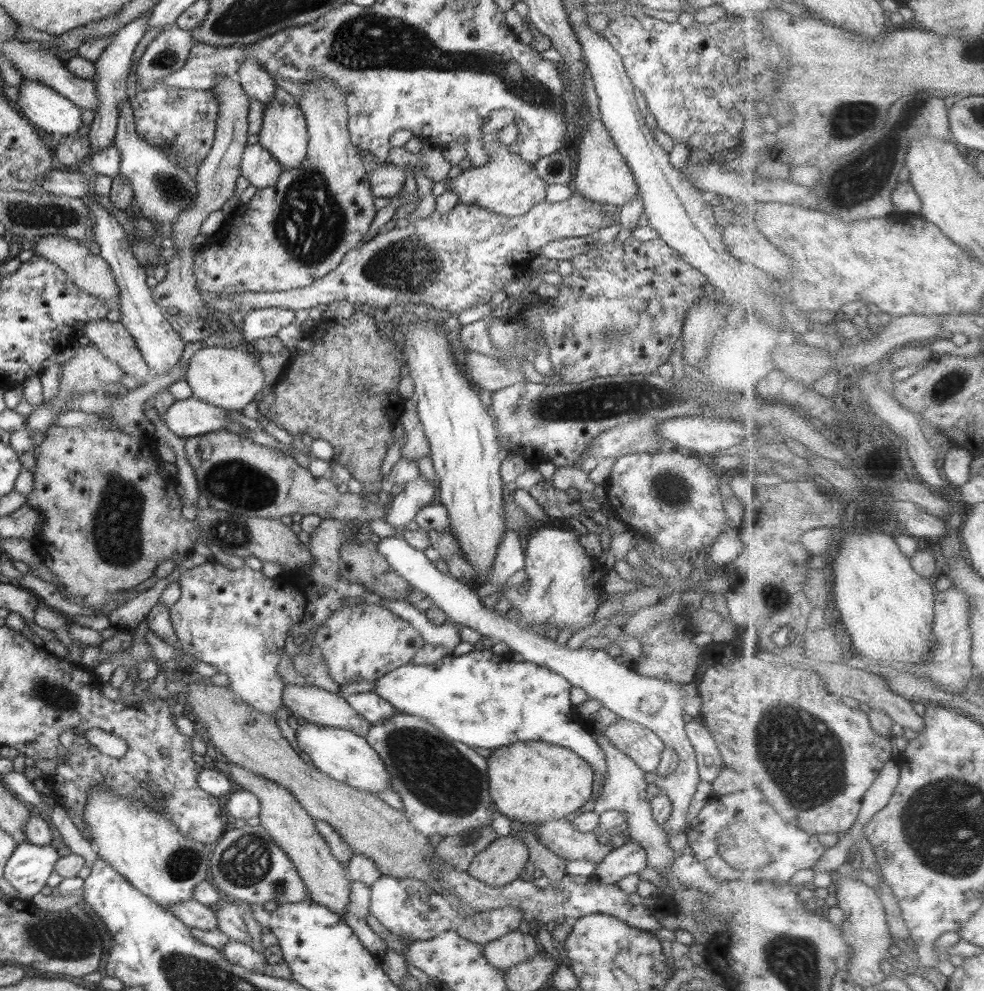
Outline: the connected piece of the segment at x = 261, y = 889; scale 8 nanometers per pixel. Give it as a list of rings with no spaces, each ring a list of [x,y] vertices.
[[[260,823],[256,826],[246,824],[241,828],[228,827],[210,854],[209,879],[223,897],[240,898],[250,905],[263,905],[269,900],[275,900],[278,905],[297,903],[308,898],[297,868]]]

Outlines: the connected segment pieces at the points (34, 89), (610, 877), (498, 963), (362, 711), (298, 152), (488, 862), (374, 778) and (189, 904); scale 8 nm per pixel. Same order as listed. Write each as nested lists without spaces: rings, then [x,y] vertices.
[[[28,77],[21,78],[21,86],[18,90],[18,101],[14,104],[32,125],[41,133],[48,132],[54,135],[72,135],[84,124],[82,124],[81,109],[77,105],[60,96],[58,92],[39,80],[32,80]]]
[[[628,842],[612,849],[599,863],[590,878],[600,884],[617,884],[631,874],[647,868],[647,852],[640,843]]]
[[[522,926],[484,944],[483,955],[494,968],[506,971],[537,955],[535,937],[534,931]]]
[[[374,691],[345,694],[344,697],[351,708],[357,714],[360,714],[364,720],[368,720],[371,725],[382,722],[386,718],[394,718],[394,714],[398,712],[395,706],[392,706]]]
[[[275,84],[274,100],[264,108],[262,116],[262,128],[260,128],[259,144],[286,170],[298,168],[302,160],[306,160],[306,149],[308,149],[308,127],[306,118],[300,111],[294,96],[290,96],[286,90]]]
[[[499,836],[472,860],[467,871],[488,886],[504,886],[520,878],[528,858],[528,847],[518,836]]]
[[[300,724],[295,731],[296,742],[301,752],[306,752],[318,770],[325,772],[330,778],[351,787],[375,795],[389,788],[389,772],[376,752],[363,736],[340,728],[330,728],[318,724]]]
[[[194,899],[170,905],[165,909],[177,916],[190,929],[212,930],[218,926],[214,910]]]

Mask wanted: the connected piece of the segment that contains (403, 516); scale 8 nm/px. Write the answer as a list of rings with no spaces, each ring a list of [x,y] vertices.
[[[421,475],[416,480],[406,483],[401,493],[391,500],[385,521],[395,528],[404,528],[415,520],[416,512],[437,500],[437,482],[426,481]]]

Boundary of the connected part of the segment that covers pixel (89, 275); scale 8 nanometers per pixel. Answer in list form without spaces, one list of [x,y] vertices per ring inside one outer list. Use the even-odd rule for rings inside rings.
[[[44,236],[34,238],[32,250],[36,255],[43,256],[67,272],[72,282],[83,291],[102,299],[111,310],[119,308],[119,286],[115,283],[111,266],[98,254],[92,254],[87,244],[64,236]]]

